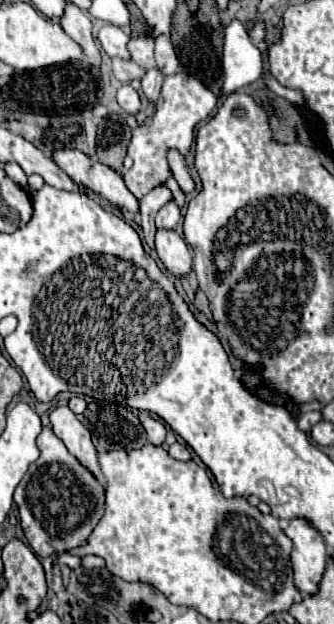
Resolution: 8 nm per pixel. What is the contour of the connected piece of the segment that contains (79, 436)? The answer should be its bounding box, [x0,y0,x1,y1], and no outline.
[50,406,102,478]

